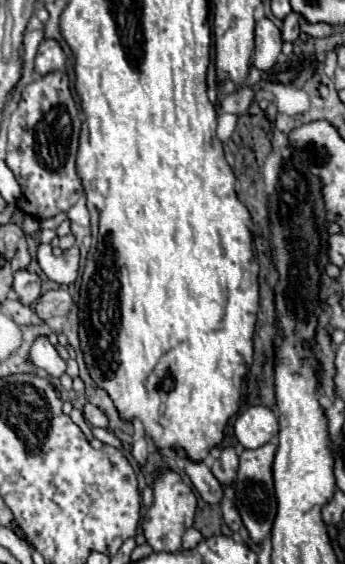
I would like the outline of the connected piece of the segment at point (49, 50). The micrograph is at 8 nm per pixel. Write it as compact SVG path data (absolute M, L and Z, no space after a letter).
M42 40L38 46L38 54L34 58L34 72L46 76L64 66L64 52L56 40Z

